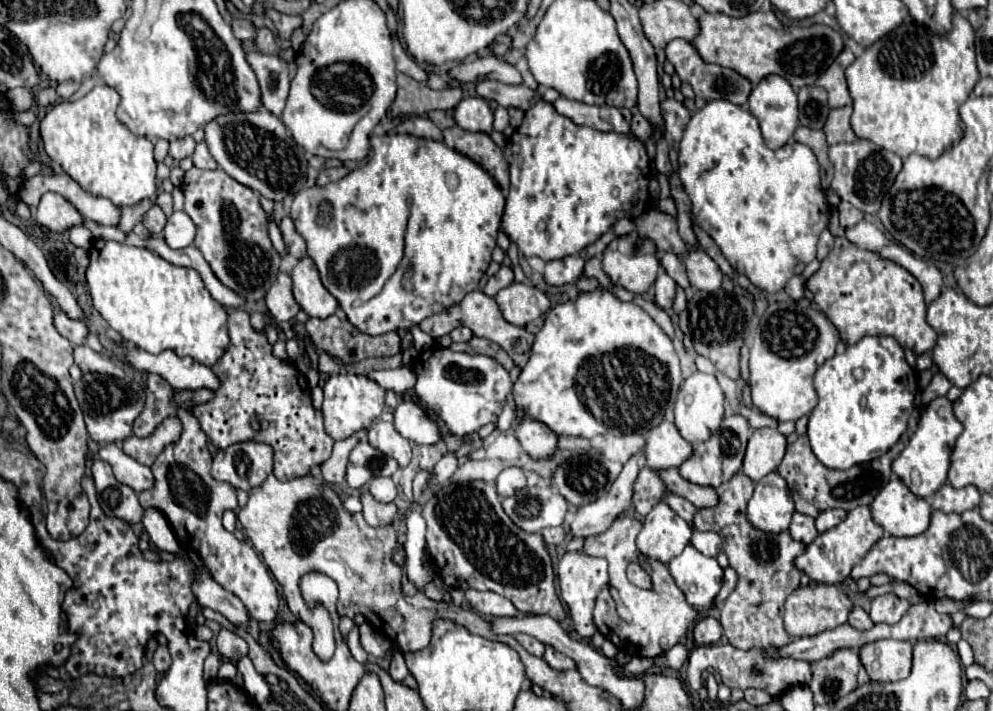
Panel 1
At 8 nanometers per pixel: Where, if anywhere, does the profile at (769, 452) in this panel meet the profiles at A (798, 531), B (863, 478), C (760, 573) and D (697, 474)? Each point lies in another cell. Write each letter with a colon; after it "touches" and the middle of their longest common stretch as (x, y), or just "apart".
A: apart
B: touches (783, 458)
C: touches (747, 475)
D: touches (745, 450)

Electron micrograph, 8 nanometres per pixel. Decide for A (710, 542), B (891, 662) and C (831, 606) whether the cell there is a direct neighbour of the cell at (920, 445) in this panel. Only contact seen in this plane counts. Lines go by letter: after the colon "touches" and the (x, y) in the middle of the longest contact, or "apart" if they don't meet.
A: apart
B: apart
C: apart

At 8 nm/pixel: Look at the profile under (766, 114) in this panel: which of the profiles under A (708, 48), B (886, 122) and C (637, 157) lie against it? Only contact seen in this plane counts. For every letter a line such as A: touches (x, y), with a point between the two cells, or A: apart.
A: touches (779, 76)
B: apart
C: apart

